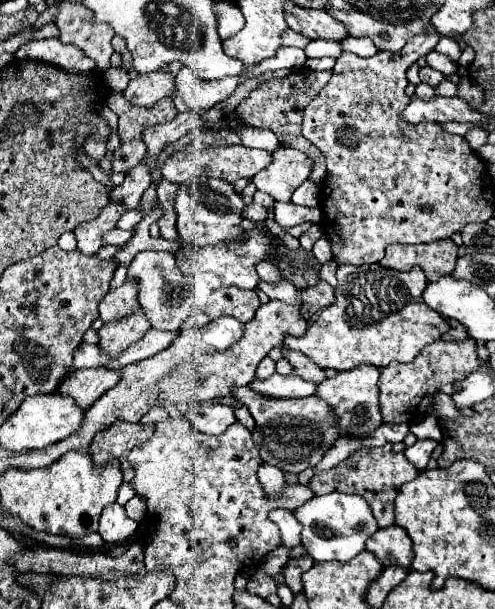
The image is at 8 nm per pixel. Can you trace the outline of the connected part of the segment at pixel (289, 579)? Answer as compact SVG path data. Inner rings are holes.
M302 555L298 559L290 559L284 567L284 583L292 589L292 593L302 593L302 573L306 573L314 565L310 555Z

